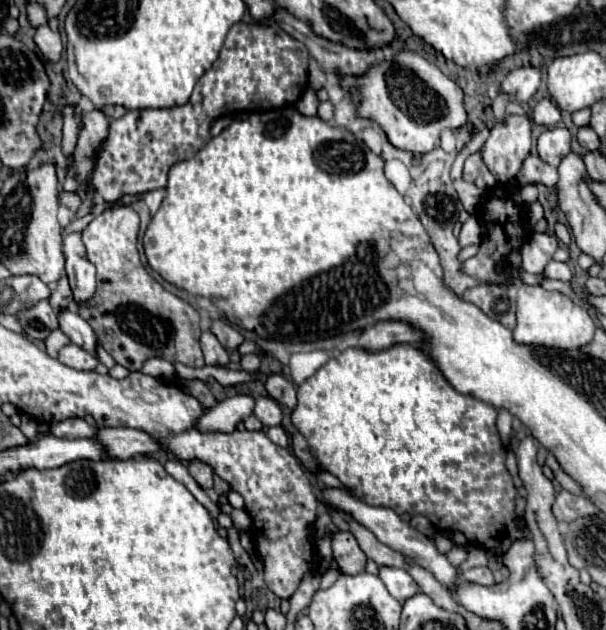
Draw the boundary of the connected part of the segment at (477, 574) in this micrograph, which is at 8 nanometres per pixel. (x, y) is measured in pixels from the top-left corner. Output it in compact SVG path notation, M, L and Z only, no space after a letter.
M472 567L472 569L468 569L468 571L462 573L462 579L478 583L478 585L492 585L494 583L492 571L488 567Z

